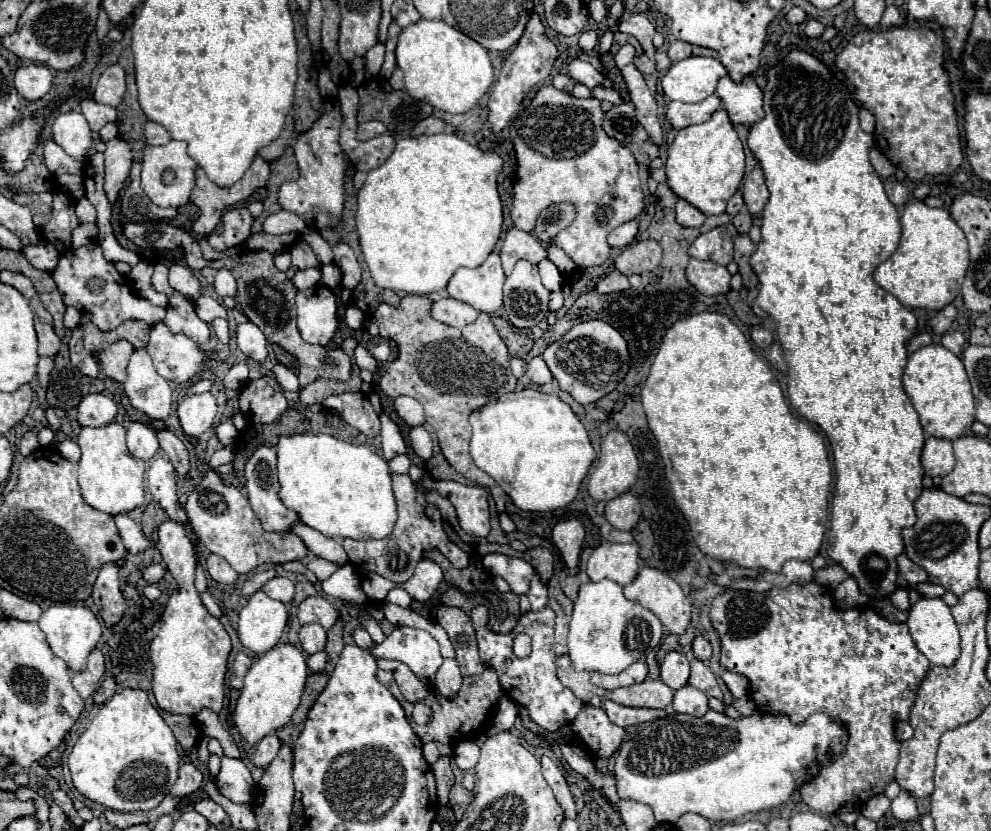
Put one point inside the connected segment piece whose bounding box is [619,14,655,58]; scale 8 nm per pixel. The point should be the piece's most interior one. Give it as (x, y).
(637, 25)

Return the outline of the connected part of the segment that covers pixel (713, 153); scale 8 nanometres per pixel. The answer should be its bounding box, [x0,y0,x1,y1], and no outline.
[665,108,745,214]

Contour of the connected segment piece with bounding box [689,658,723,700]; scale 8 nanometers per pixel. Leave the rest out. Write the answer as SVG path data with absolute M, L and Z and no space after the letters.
M697 658L691 660L691 676L689 676L689 684L699 688L701 692L705 692L707 696L715 696L715 698L723 698L721 688L713 676L713 672L709 670L709 666Z

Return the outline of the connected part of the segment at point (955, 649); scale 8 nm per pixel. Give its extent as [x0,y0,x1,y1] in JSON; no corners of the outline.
[907,598,959,666]

